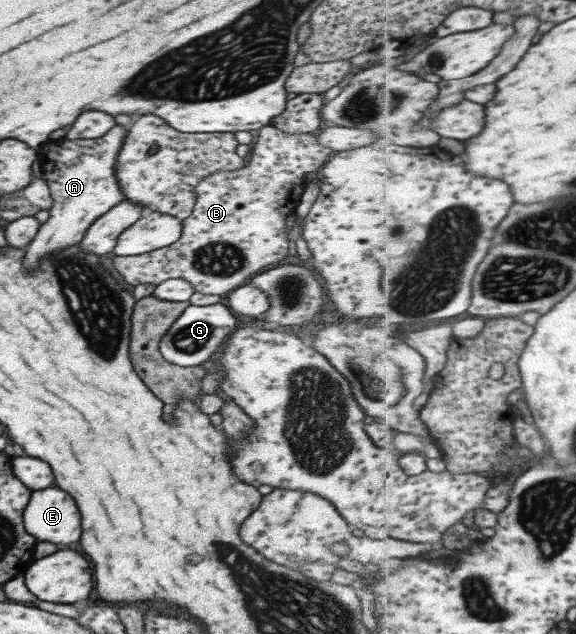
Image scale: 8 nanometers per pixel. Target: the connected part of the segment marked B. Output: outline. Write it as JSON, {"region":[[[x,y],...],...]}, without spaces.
{"region":[[[269,125],[257,130],[257,140],[249,150],[251,156],[246,166],[239,170],[210,174],[196,184],[196,197],[191,214],[182,220],[180,237],[173,244],[135,256],[113,257],[113,268],[125,284],[156,285],[168,278],[182,278],[194,286],[194,292],[223,296],[234,288],[247,284],[247,280],[256,274],[277,266],[277,262],[285,258],[289,250],[289,240],[283,231],[284,218],[298,205],[299,196],[306,184],[306,174],[317,173],[333,152],[326,146],[317,144],[315,134],[291,135]]]}

